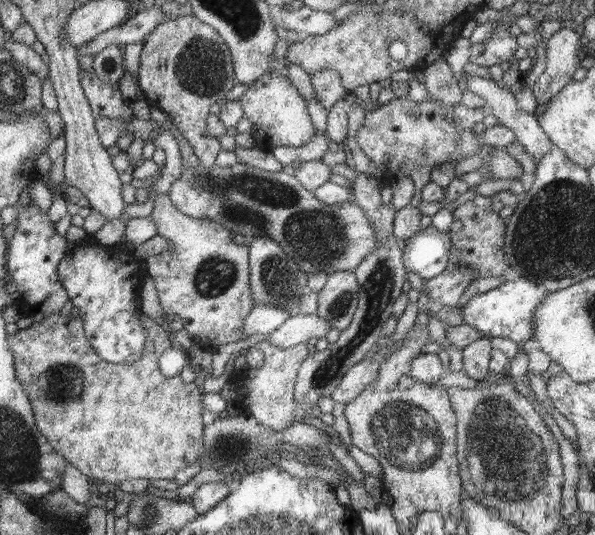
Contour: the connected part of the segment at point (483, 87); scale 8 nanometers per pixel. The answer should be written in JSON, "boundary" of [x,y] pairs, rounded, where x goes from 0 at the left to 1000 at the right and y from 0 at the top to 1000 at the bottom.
{"boundary":[[[783,138],[780,148],[785,153],[787,168],[795,176],[805,176],[815,187],[818,213],[829,213],[840,224],[842,234],[857,239],[866,249],[867,265],[879,273],[886,288],[896,293],[899,308],[906,308],[906,301],[926,282],[931,271],[926,267],[919,249],[911,241],[909,226],[904,219],[899,213],[886,213],[872,206],[866,176],[859,174],[852,161],[845,161],[842,155],[835,157],[825,146],[808,146],[808,142],[790,142],[788,138]]]}

